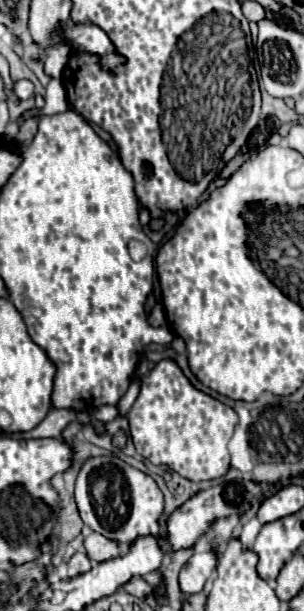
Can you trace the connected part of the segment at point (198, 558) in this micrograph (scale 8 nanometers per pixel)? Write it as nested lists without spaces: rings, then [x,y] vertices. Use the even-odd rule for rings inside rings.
[[[214,549],[196,551],[180,571],[180,589],[190,595],[200,593],[212,571],[216,569],[216,563],[218,563],[218,555]]]

